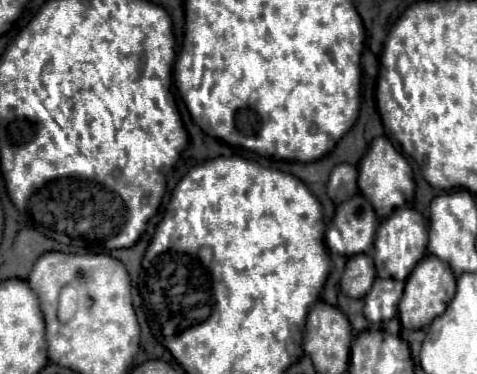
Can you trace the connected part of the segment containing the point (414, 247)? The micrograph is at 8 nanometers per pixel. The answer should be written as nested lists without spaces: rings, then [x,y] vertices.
[[[403,206],[401,210],[395,210],[389,218],[385,218],[377,230],[375,238],[375,266],[381,278],[395,278],[395,280],[405,280],[413,266],[425,256],[427,248],[427,226],[425,218],[421,216],[419,210]]]

